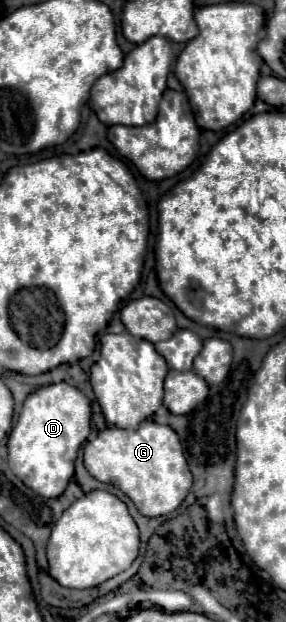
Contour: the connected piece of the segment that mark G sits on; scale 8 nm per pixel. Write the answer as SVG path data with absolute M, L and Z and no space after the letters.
M152 420L136 430L106 428L84 444L84 466L100 482L120 488L144 516L164 516L174 512L192 486L192 474L182 452L178 434L170 426Z

